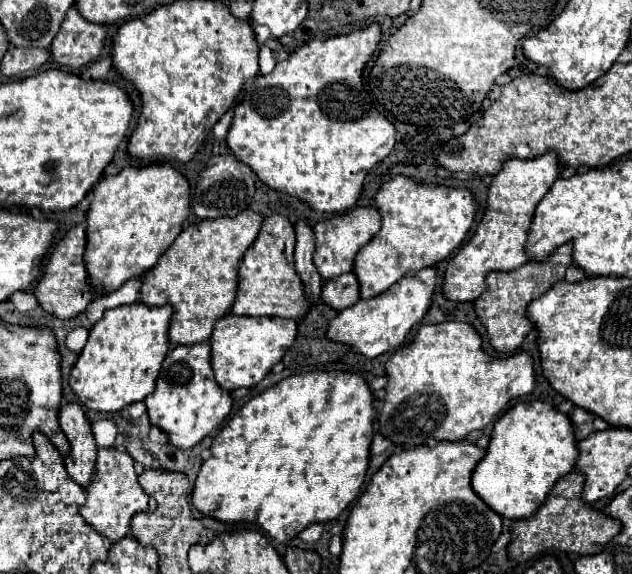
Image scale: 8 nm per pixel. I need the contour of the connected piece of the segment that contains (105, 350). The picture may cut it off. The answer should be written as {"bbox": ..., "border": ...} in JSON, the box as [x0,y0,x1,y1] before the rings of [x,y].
{"bbox":[70,303,172,413],"border":[[[144,303],[106,309],[102,319],[92,325],[86,347],[70,373],[70,387],[76,397],[92,411],[114,413],[136,401],[144,401],[154,391],[160,365],[170,349],[168,325],[172,307],[150,307]]]}

